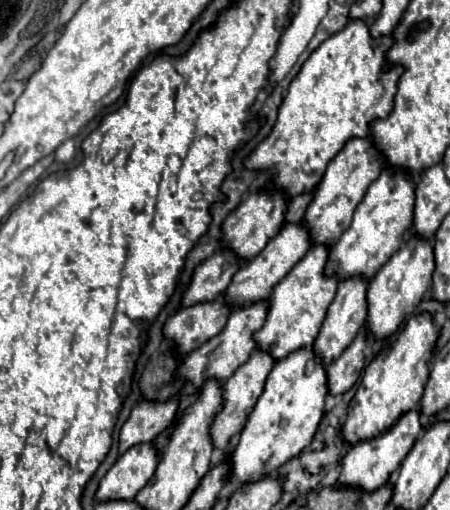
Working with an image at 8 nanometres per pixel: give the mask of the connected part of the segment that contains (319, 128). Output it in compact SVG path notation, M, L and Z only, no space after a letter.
M362 18L350 20L342 32L332 34L328 40L324 40L310 54L298 76L292 80L288 94L284 96L282 106L278 110L276 126L272 128L268 138L256 146L256 150L246 158L244 164L254 170L272 172L272 186L276 190L284 190L288 198L302 192L310 192L320 182L320 176L324 176L324 168L328 166L332 156L336 156L336 152L340 152L340 148L344 148L350 138L368 136L372 122L390 114L392 98L396 94L398 80L404 72L400 64L388 66L386 62L386 52L392 48L392 44L394 36L374 38L370 34L370 24Z

